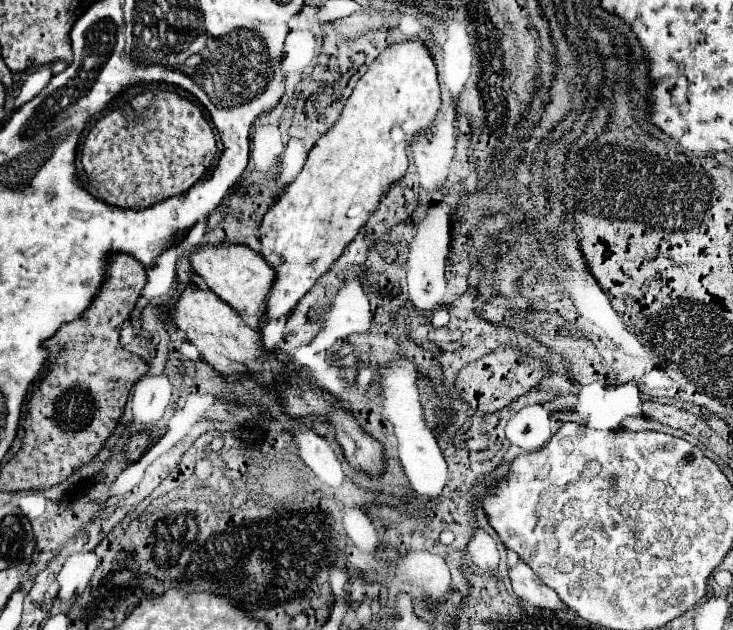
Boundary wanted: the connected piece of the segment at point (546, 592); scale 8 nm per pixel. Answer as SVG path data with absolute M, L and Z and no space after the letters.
M519 560L515 566L509 566L509 578L515 594L521 600L531 602L537 608L551 608L551 610L565 608L565 604L557 598L557 594L549 586L545 586L523 560Z

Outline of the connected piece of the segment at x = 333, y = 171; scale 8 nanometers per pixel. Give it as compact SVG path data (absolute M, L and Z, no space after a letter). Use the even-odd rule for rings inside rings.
M417 40L391 44L359 78L337 124L325 136L321 136L321 140L309 152L303 170L263 216L263 222L259 226L259 252L275 270L275 280L267 296L265 314L259 328L263 328L271 320L279 320L297 306L307 290L317 282L319 276L323 276L331 268L347 242L353 240L359 228L377 210L385 190L405 176L409 164L407 148L413 142L415 134L427 130L433 124L435 114L441 106L439 96L441 92L433 58L429 56L423 42Z

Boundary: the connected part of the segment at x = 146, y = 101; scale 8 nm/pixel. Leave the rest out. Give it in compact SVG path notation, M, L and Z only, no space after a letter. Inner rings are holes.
M147 90L95 122L83 142L81 164L101 200L137 210L189 190L215 154L213 128L197 104L175 92Z

